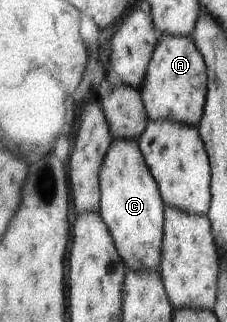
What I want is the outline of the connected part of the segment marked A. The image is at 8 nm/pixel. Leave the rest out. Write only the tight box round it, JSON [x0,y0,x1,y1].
[141,36,208,128]

